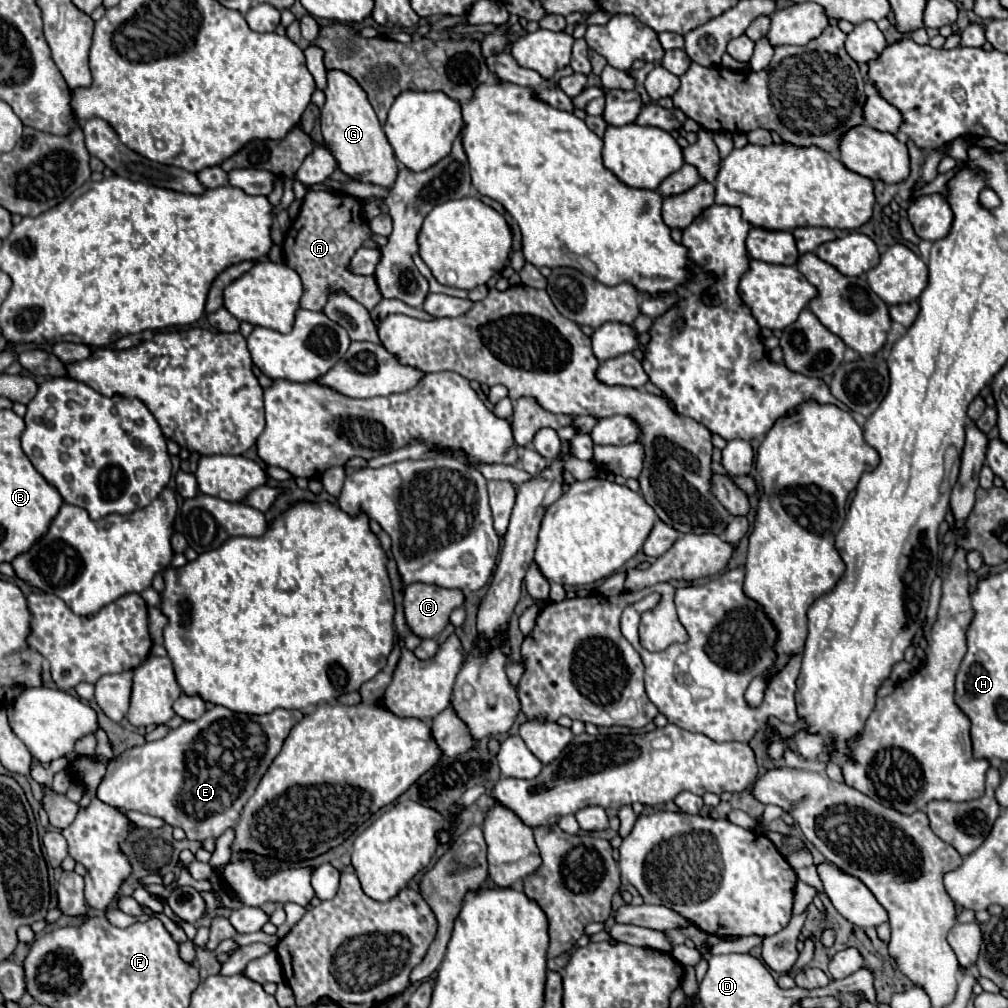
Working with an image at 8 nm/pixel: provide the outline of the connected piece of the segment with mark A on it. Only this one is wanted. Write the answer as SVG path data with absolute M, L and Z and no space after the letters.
M329 190L305 194L301 212L283 240L283 260L303 280L305 292L301 298L301 308L319 312L327 304L329 294L341 290L345 290L345 294L363 304L367 310L373 310L383 300L375 276L359 276L351 272L353 254L367 238L371 238L371 234L373 232L363 214L363 200Z

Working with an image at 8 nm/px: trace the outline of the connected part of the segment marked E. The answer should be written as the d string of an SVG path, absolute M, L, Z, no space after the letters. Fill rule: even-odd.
M211 706L201 718L183 722L179 728L171 730L165 738L155 740L155 742L145 742L143 746L129 748L129 750L125 750L121 756L113 758L113 760L109 762L109 766L107 766L107 774L105 774L103 782L101 782L99 788L97 788L97 798L103 800L105 804L111 804L111 806L115 806L115 808L121 808L121 810L137 810L137 812L141 812L141 814L151 814L151 816L163 818L169 826L179 826L179 828L183 828L183 832L187 834L187 840L203 842L203 840L207 840L207 838L219 838L227 828L231 828L231 826L239 820L239 814L241 814L243 806L247 804L247 800L253 796L253 792L255 792L259 780L263 778L263 774L267 772L267 768L271 766L271 762L275 760L275 756L281 752L281 746L283 746L285 738L289 736L289 730L291 730L301 718L303 718L303 712L299 712L299 710L285 710L285 708L277 708L277 710L269 712L269 714L261 714L261 716L259 716L259 714L241 714L241 712L233 712L233 710L225 708L225 706ZM197 750L217 750L217 752L219 752L219 754L217 754L217 770L209 768L207 758L197 760Z

